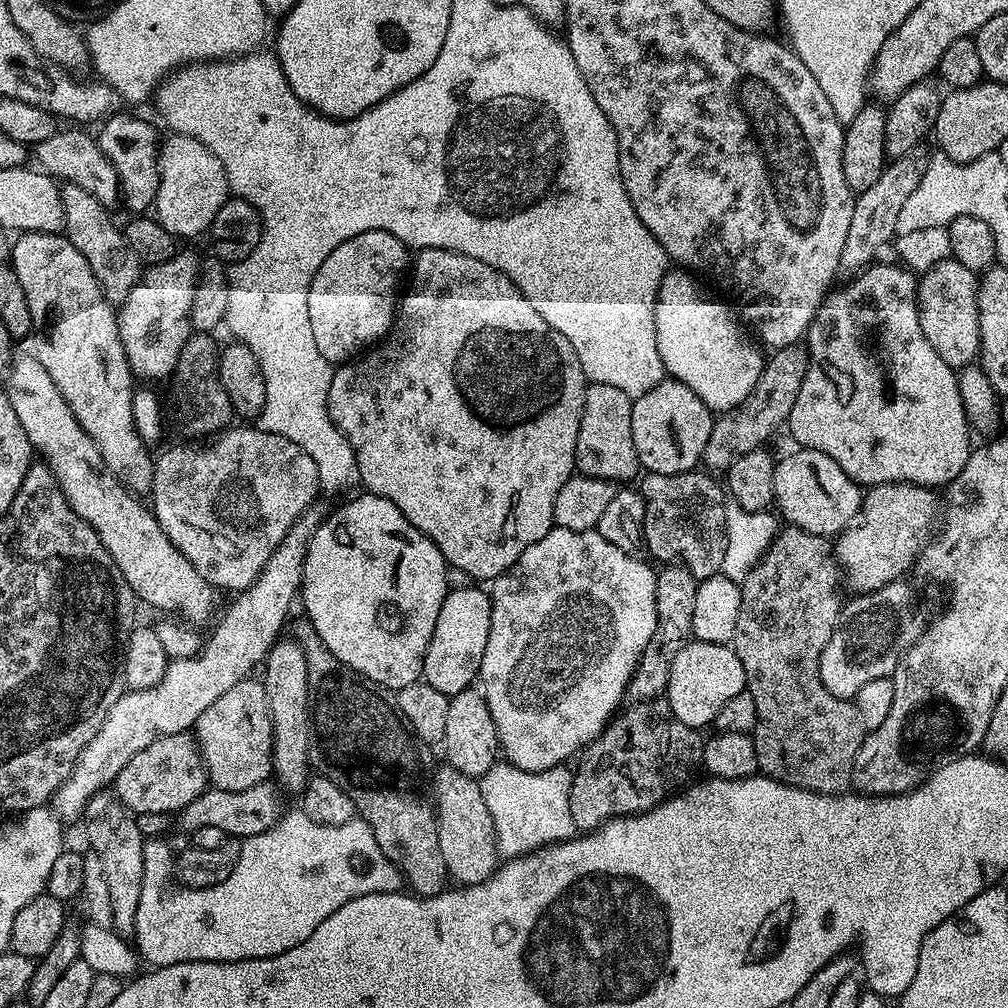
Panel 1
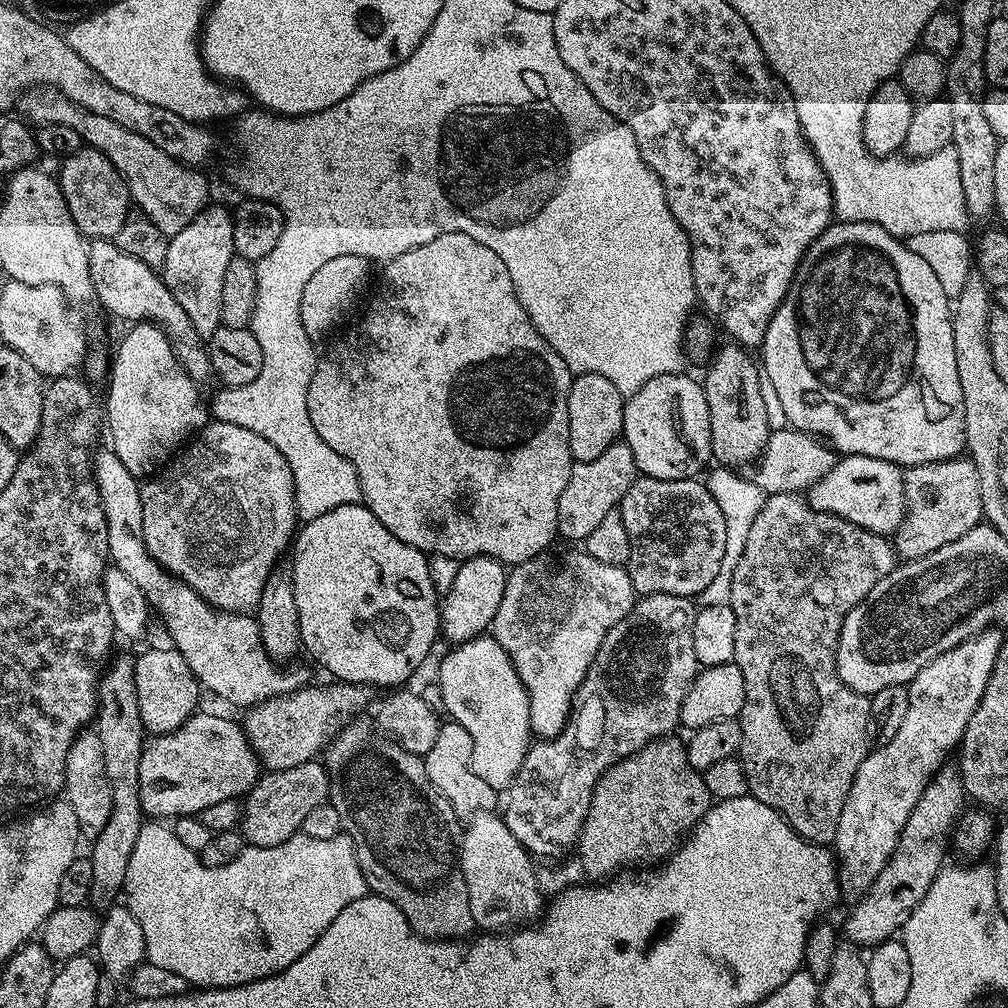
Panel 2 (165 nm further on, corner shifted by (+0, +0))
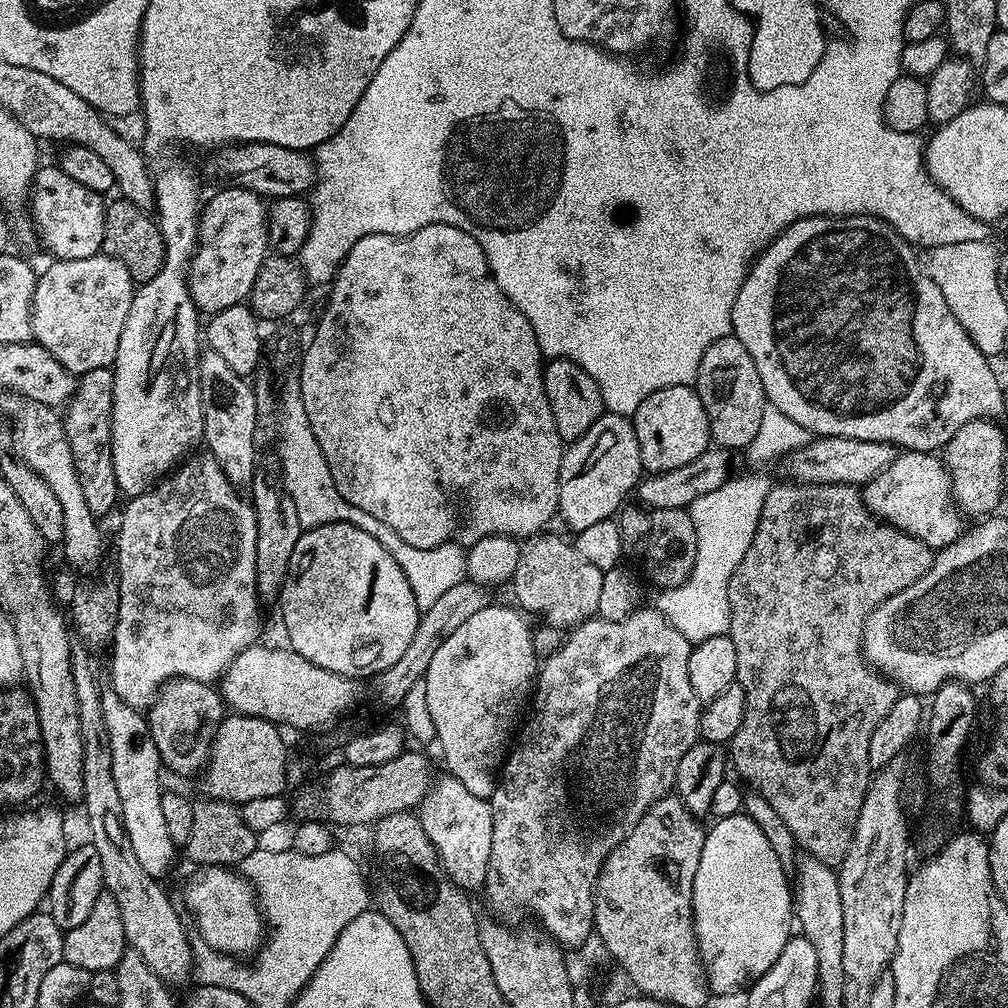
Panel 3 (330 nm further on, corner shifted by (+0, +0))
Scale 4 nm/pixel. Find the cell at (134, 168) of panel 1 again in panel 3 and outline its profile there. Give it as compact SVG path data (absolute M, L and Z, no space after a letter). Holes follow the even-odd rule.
M59 166L37 167L30 189L31 204L36 232L55 259L90 258L103 249L105 197L74 182L74 178L70 178L70 174L63 172Z

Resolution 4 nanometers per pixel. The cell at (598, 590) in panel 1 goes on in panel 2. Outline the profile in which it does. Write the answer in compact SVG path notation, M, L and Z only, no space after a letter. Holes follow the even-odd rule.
M583 550L568 552L565 556L552 555L541 554L534 560L515 565L509 571L502 603L498 605L498 614L494 614L490 629L490 635L500 643L502 650L506 650L514 662L514 670L518 670L518 678L522 678L526 686L532 730L540 738L558 735L568 723L580 684L586 678L588 667L594 662L606 634L628 616L638 599L627 567L600 562Z

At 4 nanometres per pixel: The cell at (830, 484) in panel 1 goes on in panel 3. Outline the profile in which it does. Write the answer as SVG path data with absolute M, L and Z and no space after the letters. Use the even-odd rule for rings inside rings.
M904 450L878 478L863 485L864 504L877 518L918 538L933 550L950 546L965 531L962 513L952 499L952 480L939 455Z

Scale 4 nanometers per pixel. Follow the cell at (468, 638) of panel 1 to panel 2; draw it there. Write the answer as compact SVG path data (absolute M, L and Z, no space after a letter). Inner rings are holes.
M489 556L459 561L454 582L440 600L440 631L443 639L449 640L449 645L464 644L491 629L494 614L498 614L498 605L502 603L502 594L506 590L508 573L509 569L501 560Z

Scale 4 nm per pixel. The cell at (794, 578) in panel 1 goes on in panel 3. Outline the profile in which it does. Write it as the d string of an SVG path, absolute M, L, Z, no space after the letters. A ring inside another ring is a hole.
M787 482L769 487L766 502L762 502L762 514L758 518L758 526L746 554L742 554L742 562L734 570L728 583L728 601L730 602L730 626L727 635L734 642L734 650L738 654L735 683L742 686L746 694L746 714L742 718L742 726L738 726L738 734L730 742L730 764L741 776L751 791L762 794L774 811L786 822L790 834L794 834L797 845L807 855L818 858L826 866L839 869L840 863L846 858L848 847L852 844L852 835L858 822L858 814L862 810L862 802L866 798L868 782L874 775L870 766L870 737L882 718L886 718L890 706L902 695L901 689L873 670L864 658L864 627L866 618L886 598L898 594L898 590L906 590L906 586L914 586L926 570L930 570L933 549L928 548L919 540L892 524L886 524L875 516L864 504L861 489L854 484L801 484Z

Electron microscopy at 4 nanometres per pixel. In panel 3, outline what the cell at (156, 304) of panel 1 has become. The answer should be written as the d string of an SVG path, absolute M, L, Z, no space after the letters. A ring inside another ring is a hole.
M221 187L212 197L207 197L198 217L198 243L192 254L192 263L186 269L190 298L201 313L211 314L226 310L226 306L243 304L252 295L254 278L264 257L269 255L268 247L268 210L265 201L250 190Z

